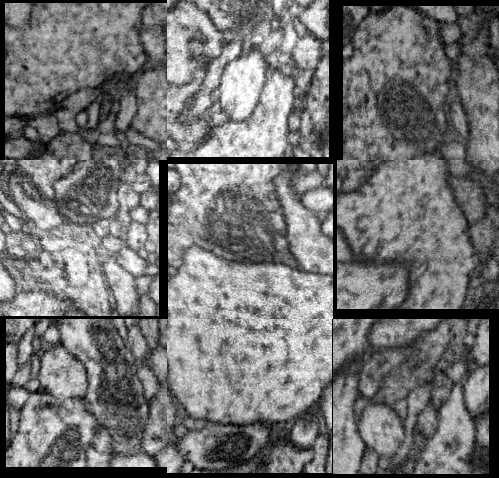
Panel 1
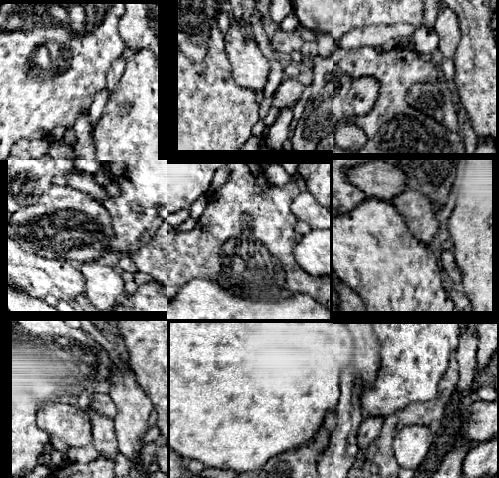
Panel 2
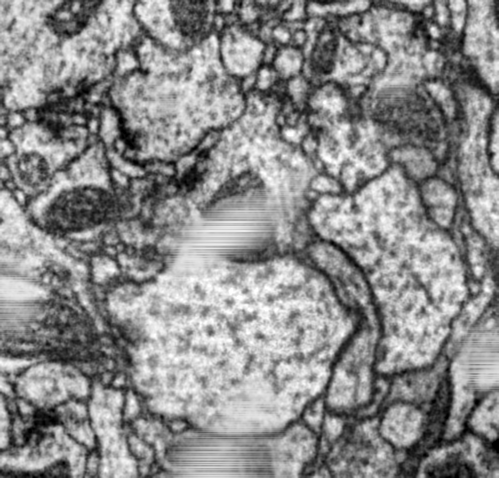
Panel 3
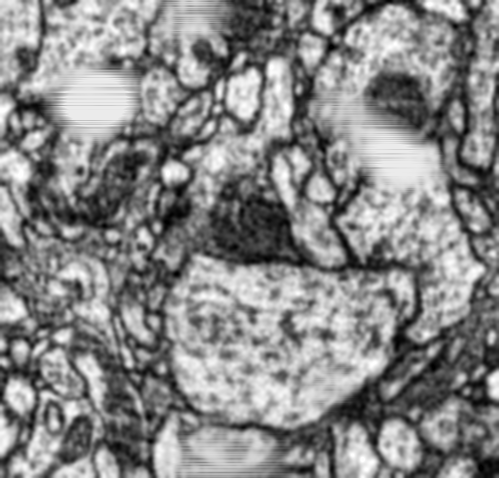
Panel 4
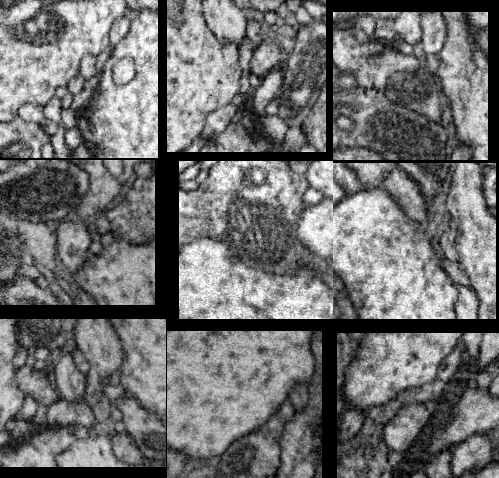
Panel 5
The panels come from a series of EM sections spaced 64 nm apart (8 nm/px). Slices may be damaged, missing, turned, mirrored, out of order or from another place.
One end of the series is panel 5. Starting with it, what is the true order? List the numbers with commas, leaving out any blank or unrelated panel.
5, 2, 3, 1, 4

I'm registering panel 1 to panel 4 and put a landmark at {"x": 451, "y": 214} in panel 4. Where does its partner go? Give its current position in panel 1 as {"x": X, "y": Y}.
{"x": 456, "y": 204}

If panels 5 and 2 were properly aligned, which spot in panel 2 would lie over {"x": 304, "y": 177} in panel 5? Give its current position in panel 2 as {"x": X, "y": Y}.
{"x": 288, "y": 214}

